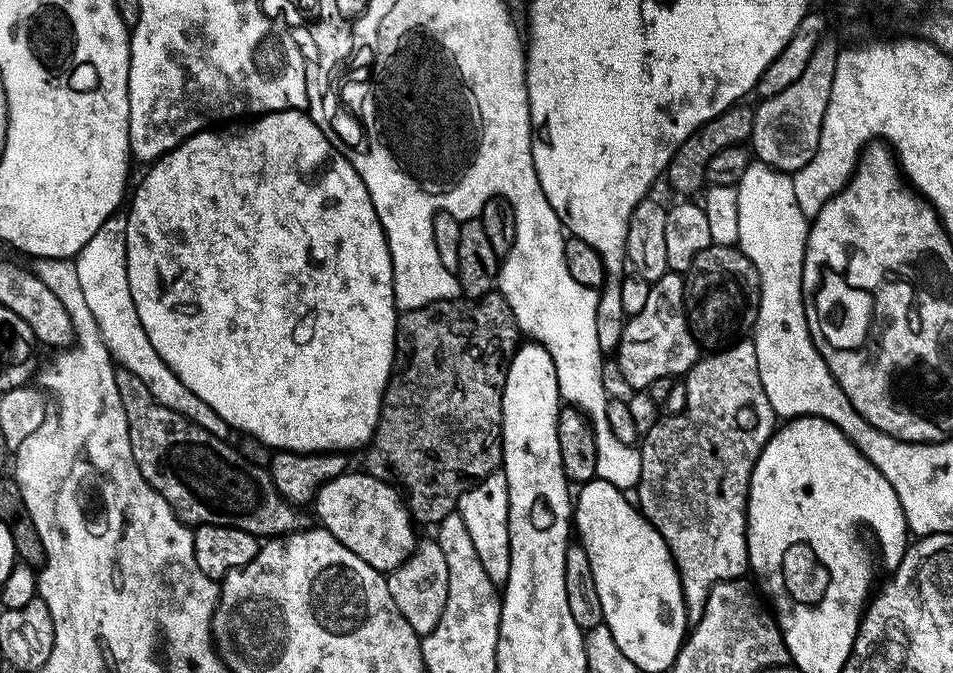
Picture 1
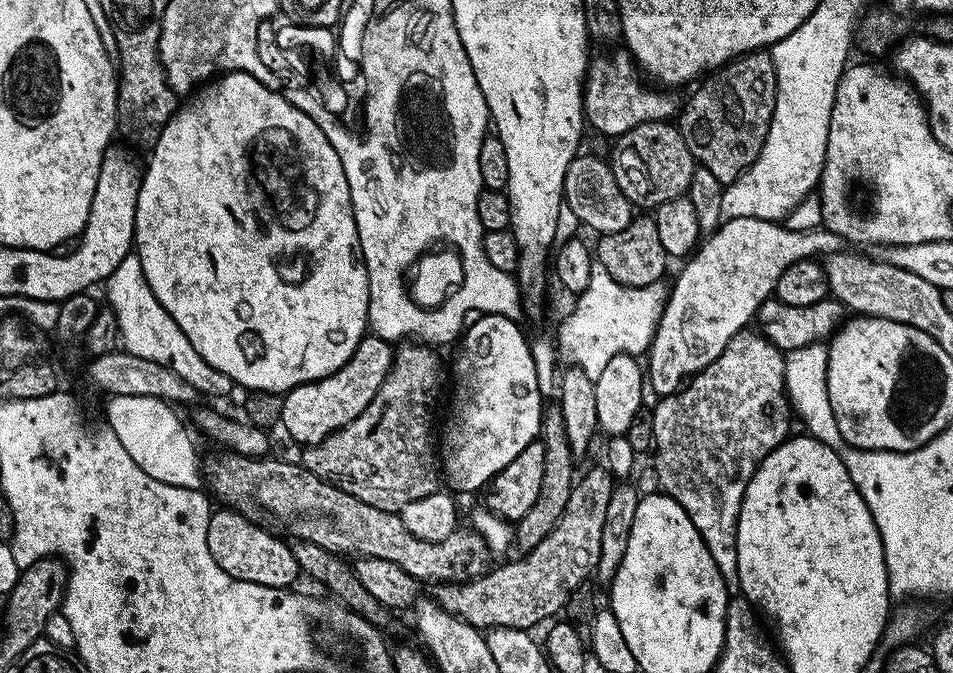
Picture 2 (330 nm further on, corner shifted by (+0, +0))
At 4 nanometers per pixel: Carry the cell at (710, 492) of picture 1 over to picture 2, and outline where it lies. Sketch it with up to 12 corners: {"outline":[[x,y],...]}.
{"outline":[[738,333],[657,399],[656,480],[730,590],[760,461],[789,439],[785,353]]}

